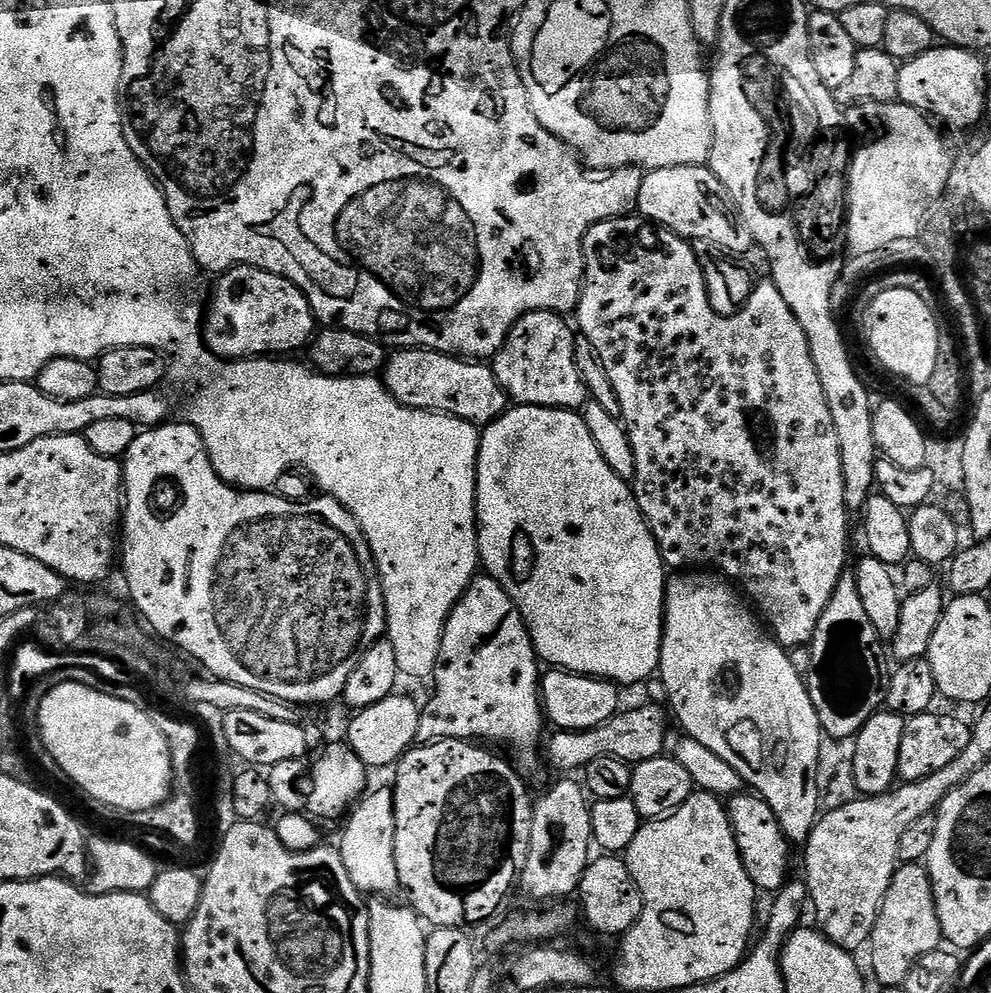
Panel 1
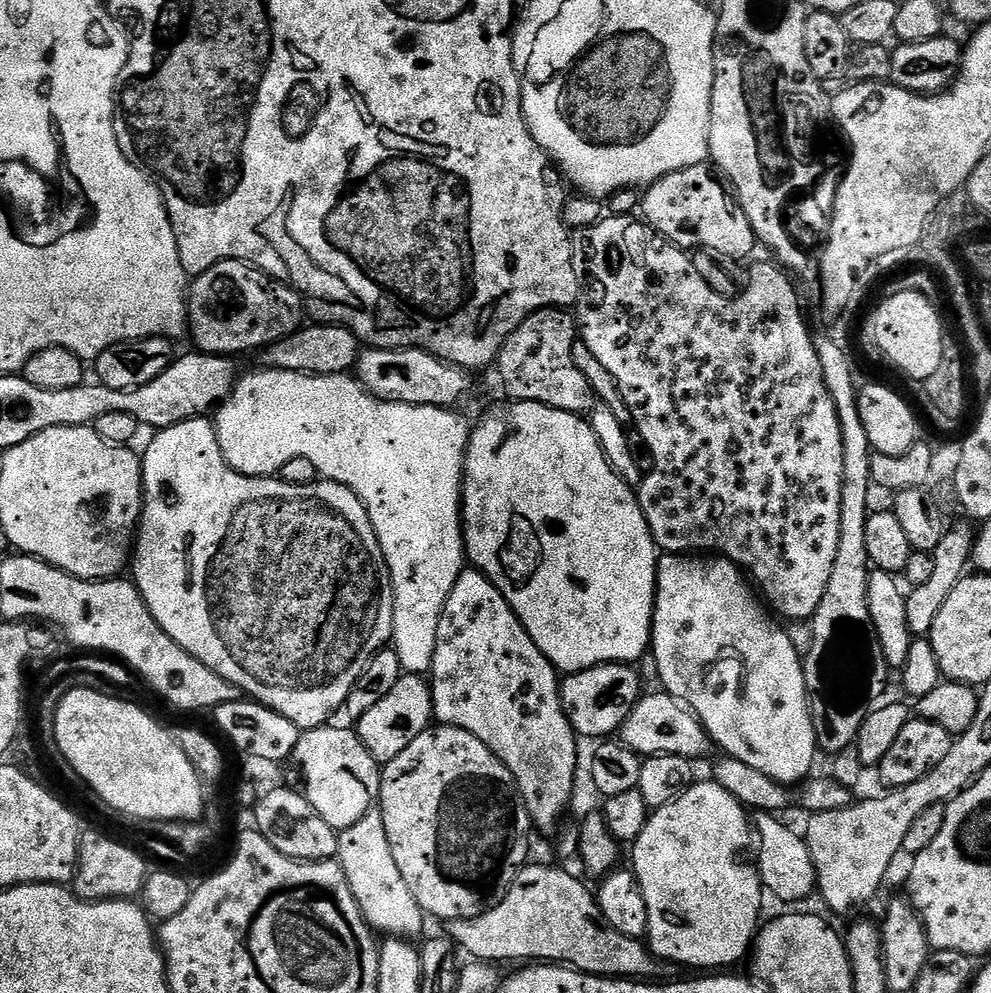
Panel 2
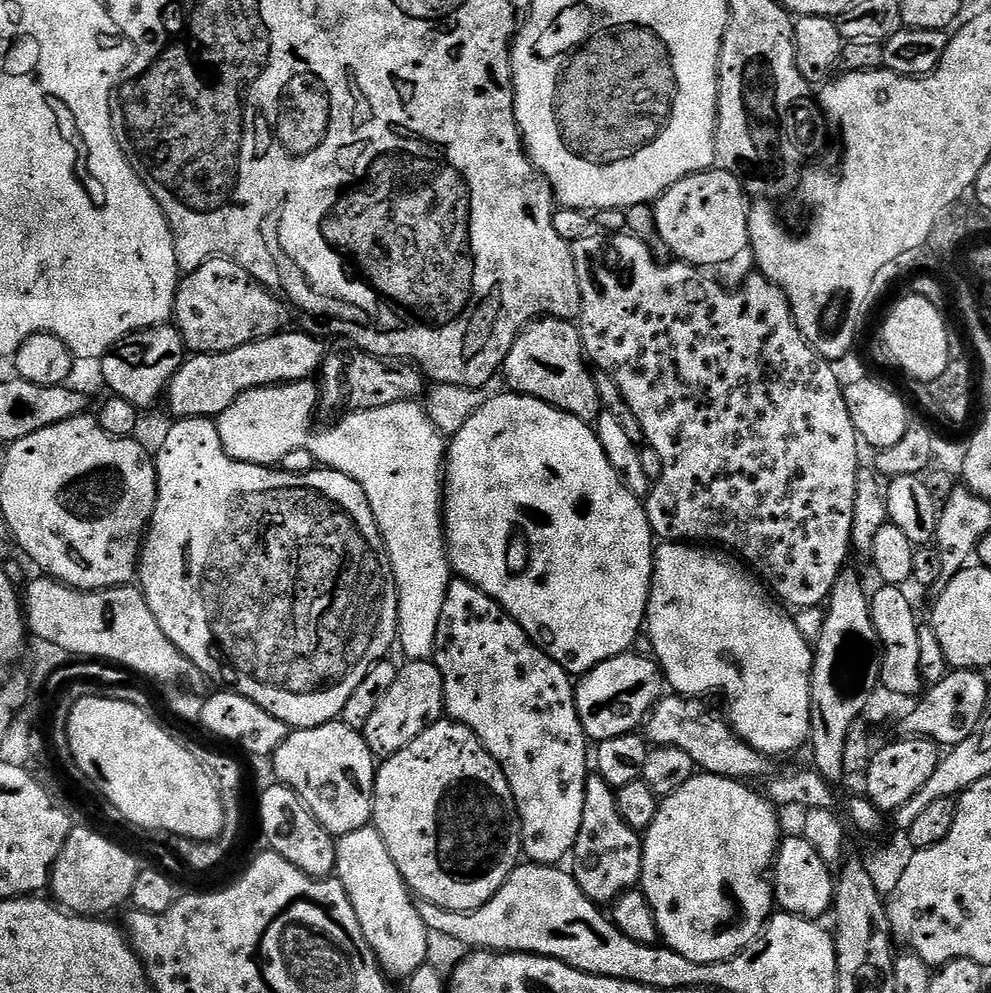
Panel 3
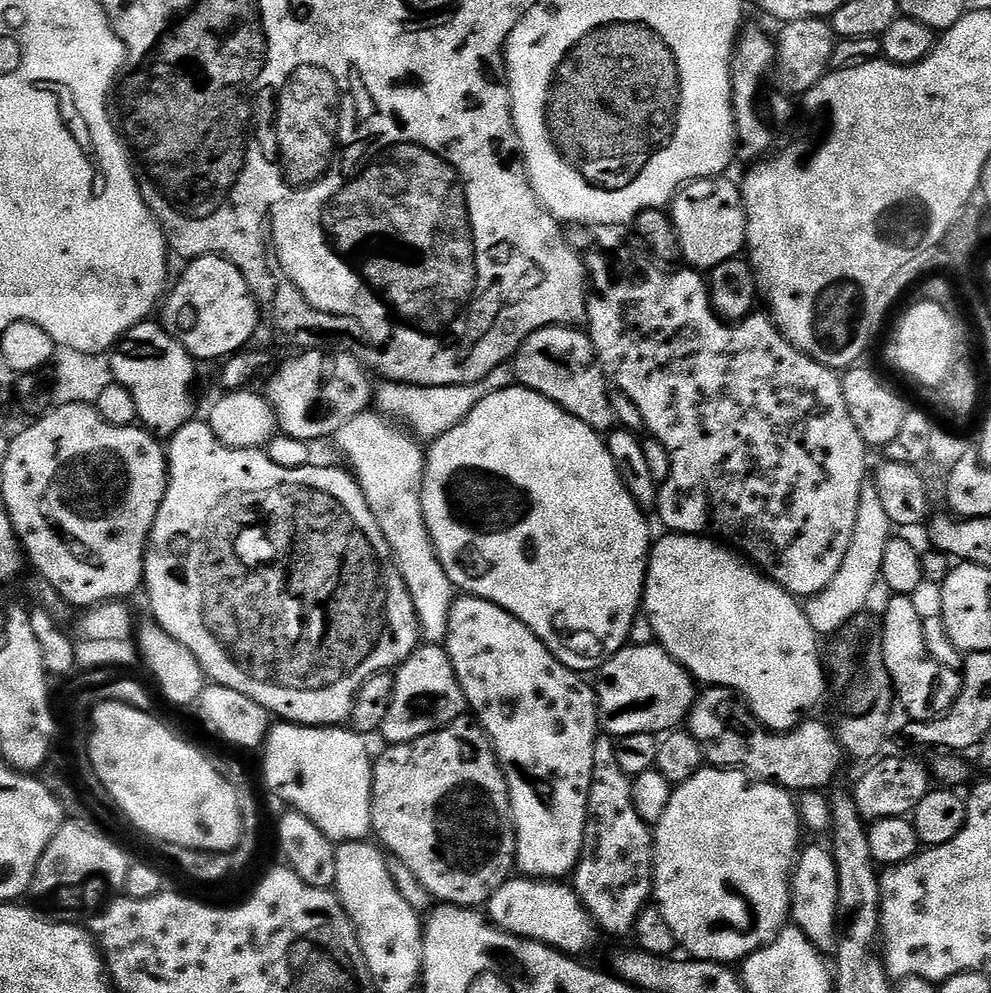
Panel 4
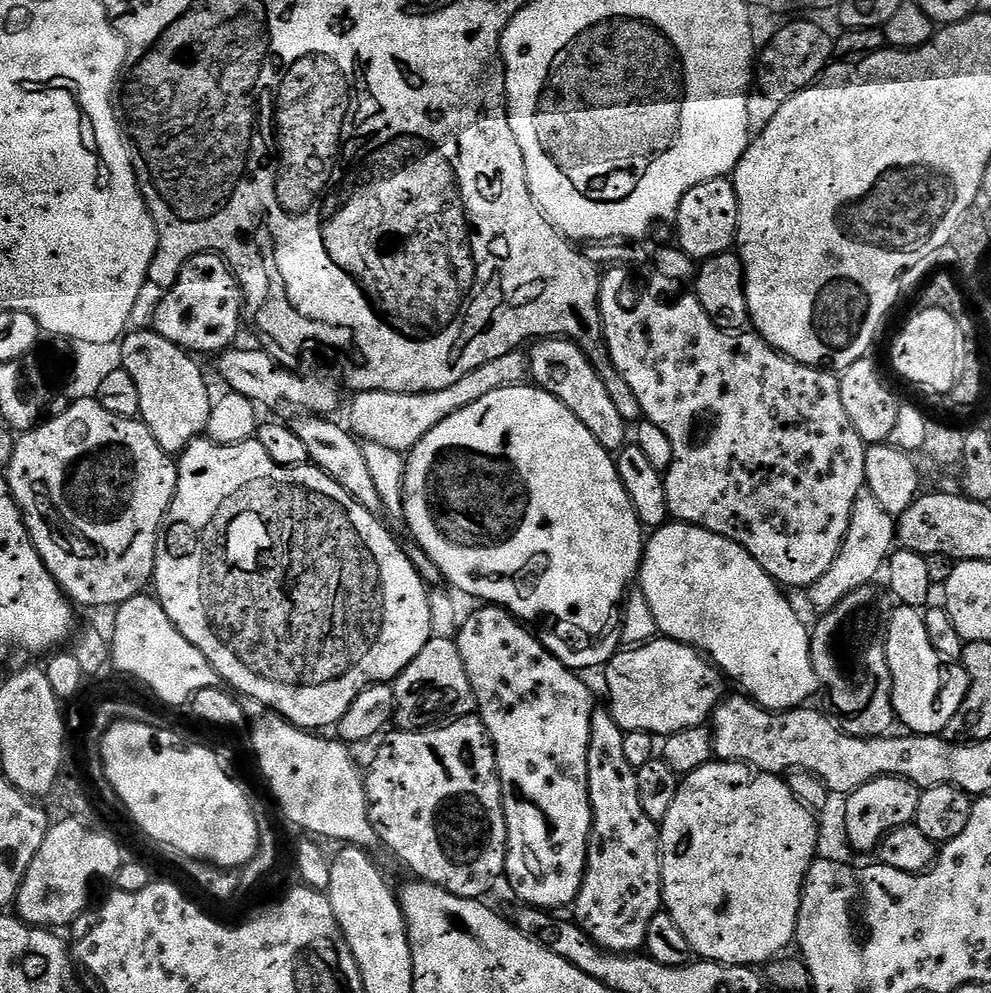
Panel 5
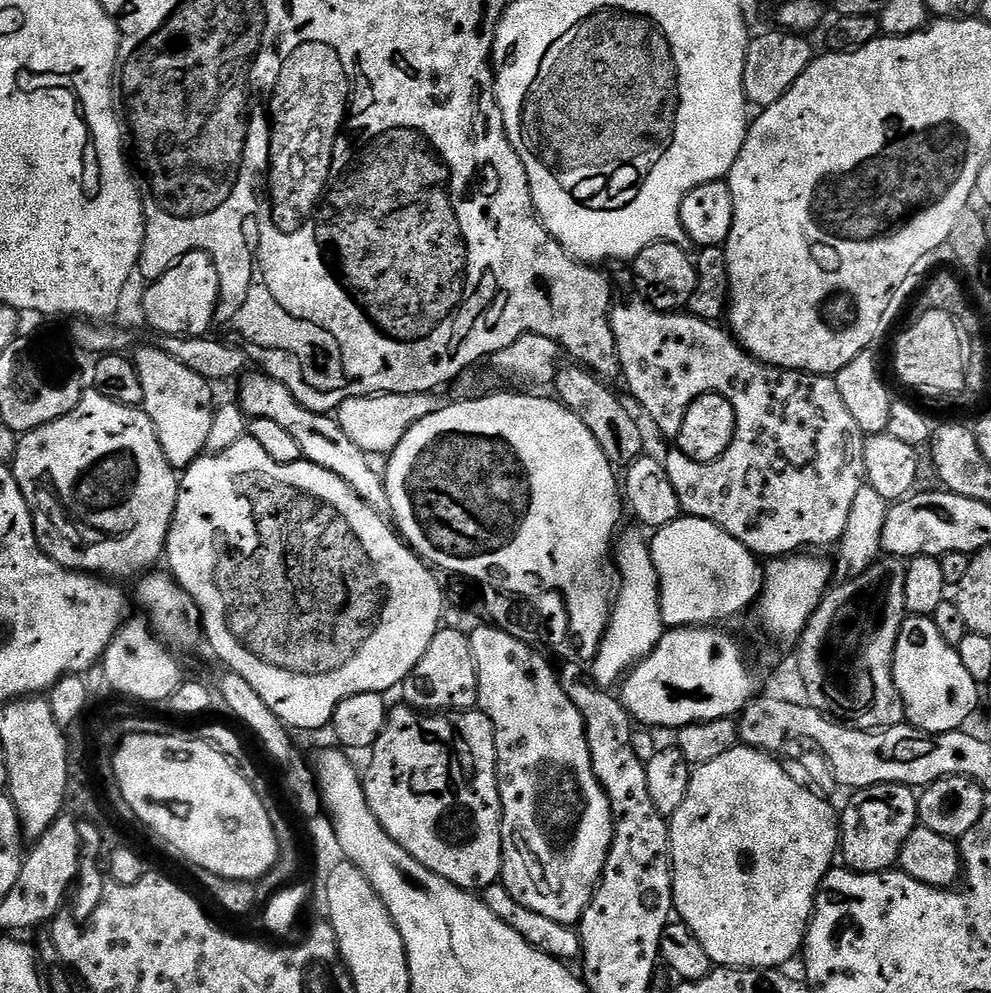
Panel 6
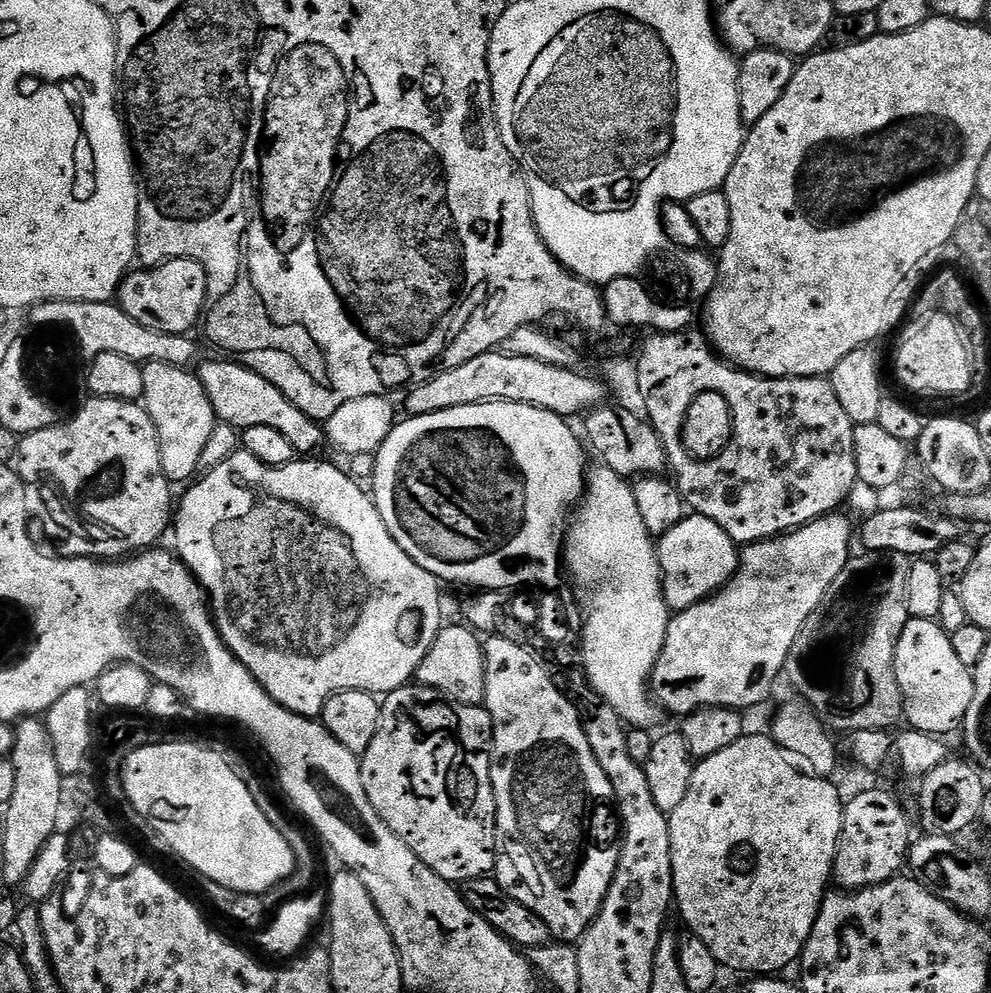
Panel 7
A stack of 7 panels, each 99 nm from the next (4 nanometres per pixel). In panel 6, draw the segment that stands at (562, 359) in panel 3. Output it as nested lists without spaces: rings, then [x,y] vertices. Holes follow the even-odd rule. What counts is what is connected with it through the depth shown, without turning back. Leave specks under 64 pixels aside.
[[[572,362],[561,367],[556,373],[556,383],[554,385],[555,395],[561,404],[565,404],[574,414],[586,422],[590,434],[602,446],[606,458],[614,466],[627,466],[634,463],[639,457],[644,455],[642,450],[642,438],[638,435],[638,426],[634,426],[634,418],[626,410],[623,399],[611,392],[609,385],[601,380],[599,376],[589,372],[581,365]]]

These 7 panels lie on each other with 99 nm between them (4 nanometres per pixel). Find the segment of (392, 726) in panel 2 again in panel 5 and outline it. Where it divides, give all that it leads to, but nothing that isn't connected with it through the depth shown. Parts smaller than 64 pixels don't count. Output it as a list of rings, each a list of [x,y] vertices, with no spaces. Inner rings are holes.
[[[433,636],[418,650],[418,658],[406,666],[394,681],[396,714],[394,724],[405,732],[419,732],[421,728],[441,722],[460,720],[477,711],[476,695],[466,674],[466,662],[458,650],[455,639]]]

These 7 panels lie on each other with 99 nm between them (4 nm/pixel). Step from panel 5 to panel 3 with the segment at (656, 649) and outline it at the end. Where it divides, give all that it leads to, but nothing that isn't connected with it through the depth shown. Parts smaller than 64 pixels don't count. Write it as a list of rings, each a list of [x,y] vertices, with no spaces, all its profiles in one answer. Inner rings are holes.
[[[629,650],[610,658],[579,677],[576,689],[576,709],[589,741],[618,738],[628,732],[636,732],[646,717],[662,699],[662,673],[655,659]]]

